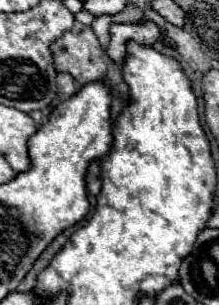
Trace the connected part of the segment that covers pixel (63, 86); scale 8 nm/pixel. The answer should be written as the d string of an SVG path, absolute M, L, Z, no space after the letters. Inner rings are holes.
M59 74L57 76L57 92L61 96L73 96L77 92L77 84L69 74Z

